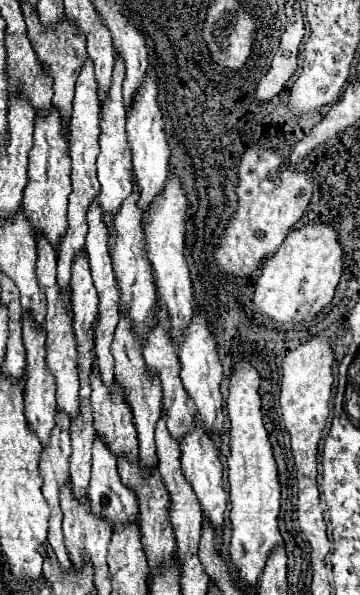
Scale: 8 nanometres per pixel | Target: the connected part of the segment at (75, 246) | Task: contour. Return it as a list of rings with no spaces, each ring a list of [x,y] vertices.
[[[86,61],[82,65],[78,83],[76,83],[76,97],[72,101],[72,117],[70,117],[70,131],[68,131],[68,143],[70,143],[70,157],[72,157],[72,193],[68,201],[68,229],[58,245],[58,283],[62,287],[64,297],[70,297],[70,265],[76,253],[84,251],[86,243],[86,213],[90,203],[100,193],[100,183],[96,177],[96,157],[100,153],[98,135],[100,135],[100,99],[98,99],[98,83],[94,77],[94,65]]]

